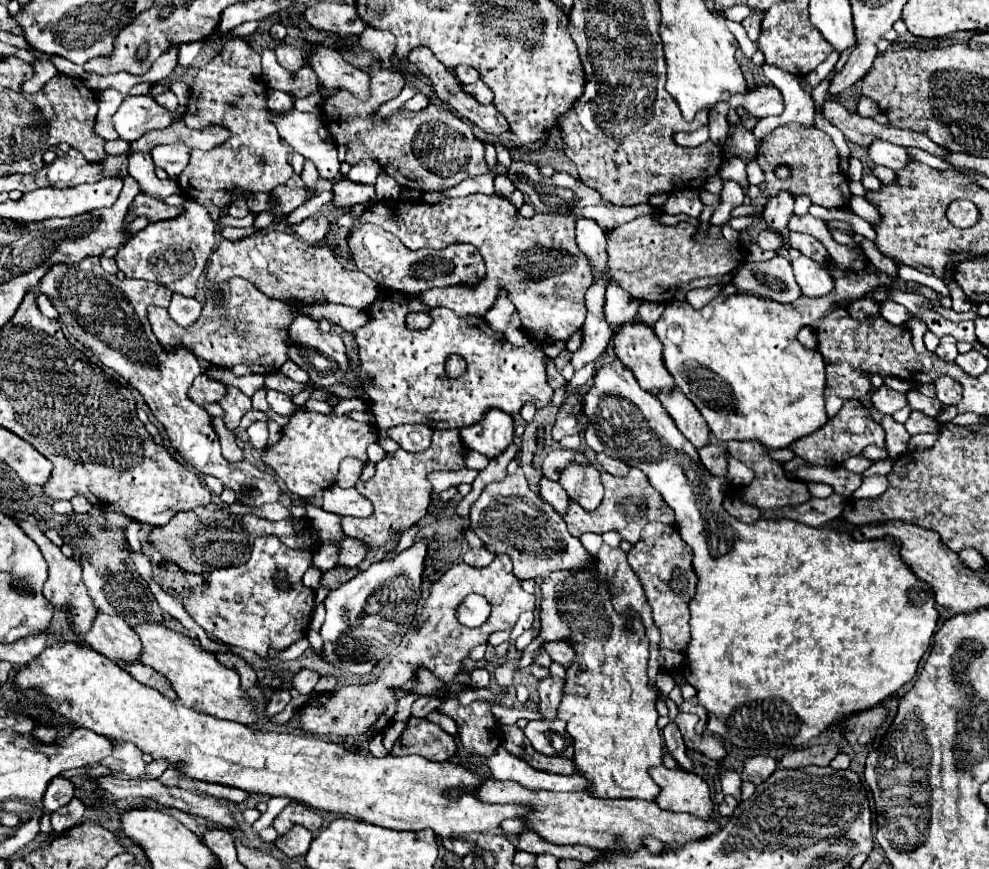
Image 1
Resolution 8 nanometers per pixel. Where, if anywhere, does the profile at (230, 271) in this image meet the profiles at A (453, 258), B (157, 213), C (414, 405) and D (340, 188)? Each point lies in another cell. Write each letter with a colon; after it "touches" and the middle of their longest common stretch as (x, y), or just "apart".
A: touches (370, 277)
B: apart
C: touches (375, 300)
D: apart

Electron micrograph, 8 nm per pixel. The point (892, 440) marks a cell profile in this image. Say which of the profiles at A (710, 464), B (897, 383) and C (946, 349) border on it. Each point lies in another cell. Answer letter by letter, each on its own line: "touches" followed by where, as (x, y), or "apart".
A: apart
B: apart
C: apart

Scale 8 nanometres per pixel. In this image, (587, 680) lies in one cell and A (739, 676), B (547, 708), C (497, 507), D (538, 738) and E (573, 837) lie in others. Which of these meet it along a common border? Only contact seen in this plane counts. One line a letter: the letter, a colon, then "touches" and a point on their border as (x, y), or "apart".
A: apart
B: touches (562, 693)
C: touches (569, 572)
D: touches (569, 735)
E: touches (617, 798)

